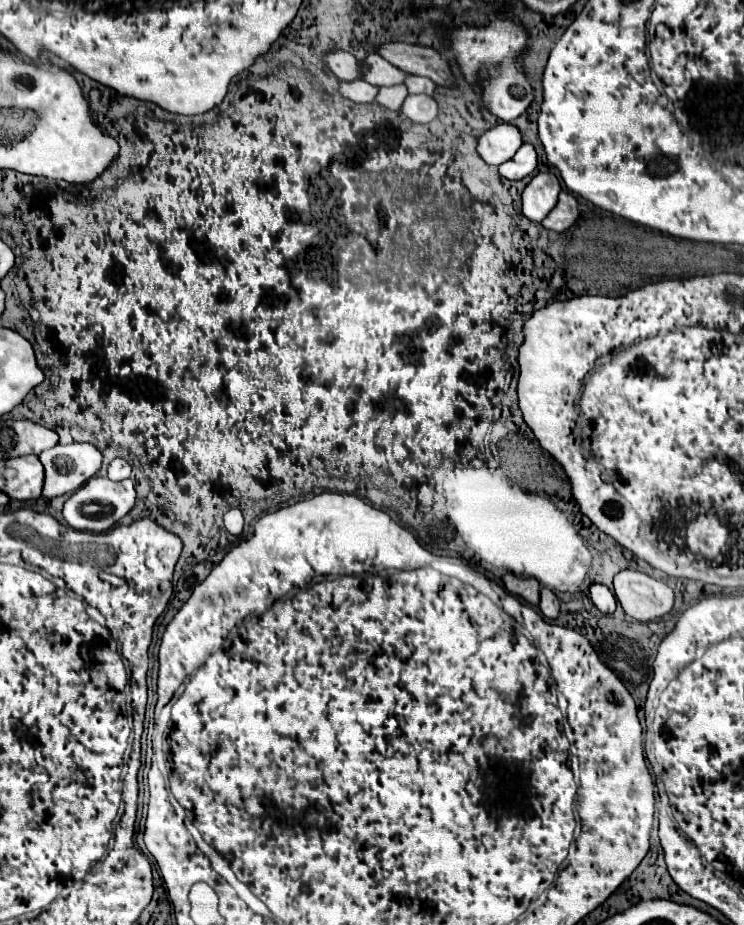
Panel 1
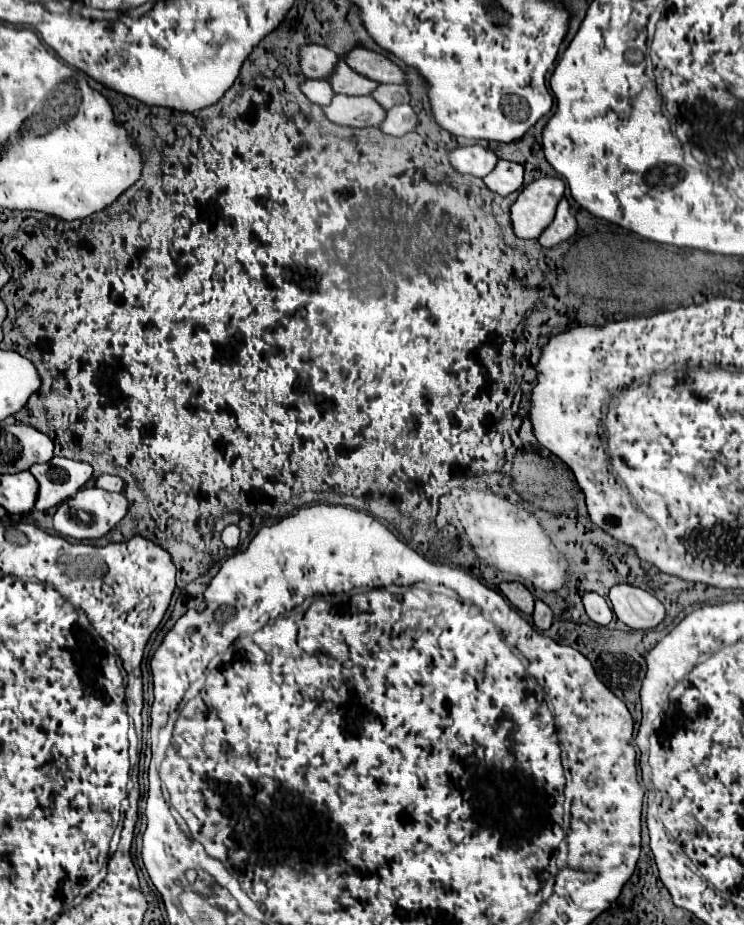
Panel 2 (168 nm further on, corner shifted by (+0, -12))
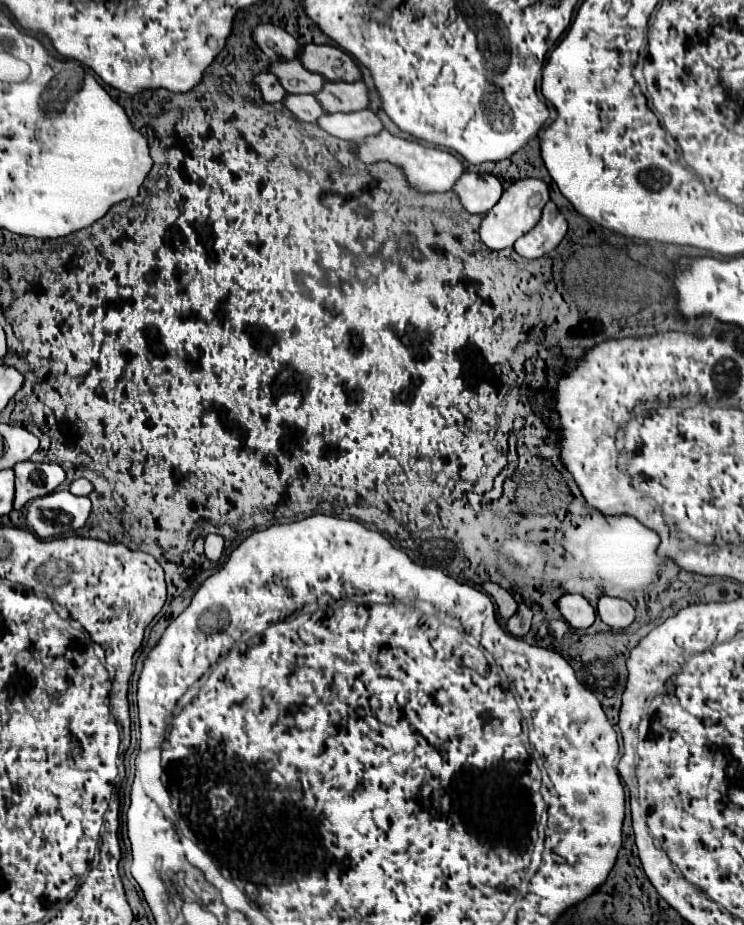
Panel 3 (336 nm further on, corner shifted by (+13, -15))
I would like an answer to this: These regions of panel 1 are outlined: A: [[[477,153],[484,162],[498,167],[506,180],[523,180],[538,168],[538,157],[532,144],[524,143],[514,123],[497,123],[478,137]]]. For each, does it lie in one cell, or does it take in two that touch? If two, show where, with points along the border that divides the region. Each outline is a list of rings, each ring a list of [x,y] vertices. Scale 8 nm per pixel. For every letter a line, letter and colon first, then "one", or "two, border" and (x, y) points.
A: two, border (524, 143), (509, 159), (506, 159), (497, 166)

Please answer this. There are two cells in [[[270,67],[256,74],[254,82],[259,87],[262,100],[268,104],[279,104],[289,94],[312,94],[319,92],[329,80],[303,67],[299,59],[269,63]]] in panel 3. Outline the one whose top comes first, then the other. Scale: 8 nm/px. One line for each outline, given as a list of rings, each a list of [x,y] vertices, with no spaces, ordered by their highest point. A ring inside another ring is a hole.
[[[299,59],[271,62],[268,66],[267,71],[279,79],[288,94],[315,95],[315,92],[323,88],[323,84],[329,83],[323,75],[305,69]]]
[[[267,70],[260,74],[256,74],[254,82],[259,87],[259,91],[262,95],[262,100],[268,104],[279,104],[287,99],[288,91],[283,90],[282,83],[279,83],[279,79],[273,74],[270,74]]]

